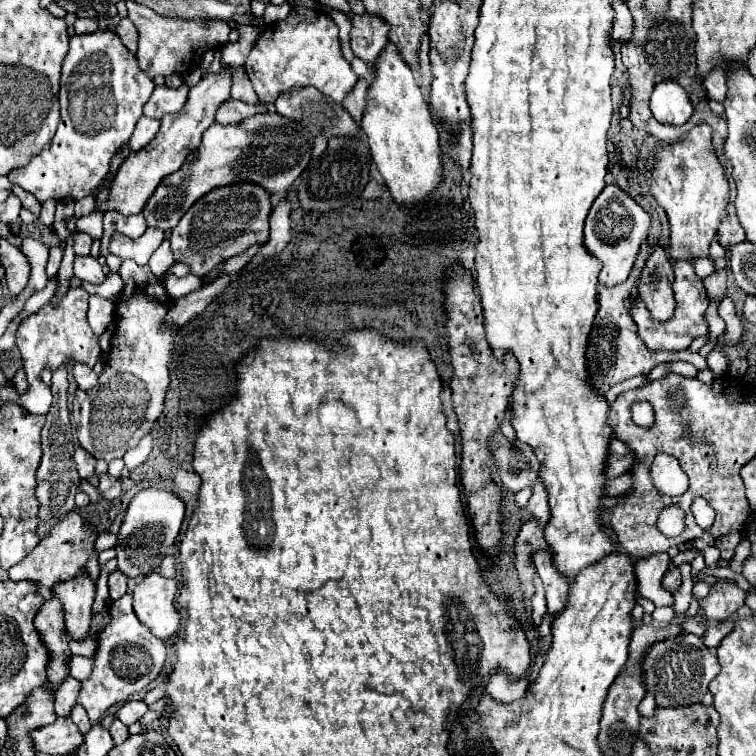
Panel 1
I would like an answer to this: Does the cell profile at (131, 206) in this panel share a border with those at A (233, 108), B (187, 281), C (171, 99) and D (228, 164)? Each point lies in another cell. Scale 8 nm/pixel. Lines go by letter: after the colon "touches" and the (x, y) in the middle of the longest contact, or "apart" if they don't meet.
A: touches (218, 107)
B: apart
C: touches (179, 109)
D: touches (159, 183)

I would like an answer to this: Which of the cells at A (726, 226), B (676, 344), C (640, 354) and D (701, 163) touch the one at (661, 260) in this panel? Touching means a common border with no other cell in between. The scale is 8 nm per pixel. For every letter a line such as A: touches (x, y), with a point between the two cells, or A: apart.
A: apart
B: touches (673, 298)
C: touches (642, 270)
D: touches (669, 256)

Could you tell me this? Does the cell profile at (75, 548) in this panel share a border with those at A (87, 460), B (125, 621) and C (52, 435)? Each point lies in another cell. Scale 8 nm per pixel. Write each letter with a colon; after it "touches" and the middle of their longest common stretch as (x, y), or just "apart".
A: apart
B: apart
C: touches (66, 514)

